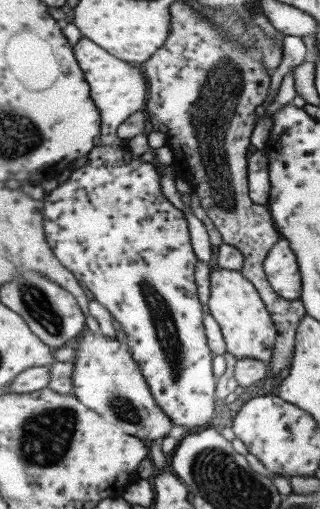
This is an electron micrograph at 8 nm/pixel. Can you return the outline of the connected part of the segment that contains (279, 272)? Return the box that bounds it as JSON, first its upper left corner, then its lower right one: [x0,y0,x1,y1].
[263,237,301,300]

